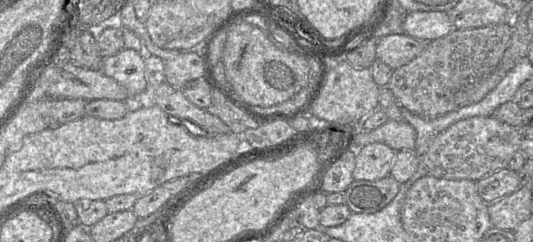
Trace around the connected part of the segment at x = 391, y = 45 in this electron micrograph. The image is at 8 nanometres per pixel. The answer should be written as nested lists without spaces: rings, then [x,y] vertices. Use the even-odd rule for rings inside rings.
[[[406,34],[387,35],[378,39],[376,59],[396,70],[417,57],[429,42]]]

